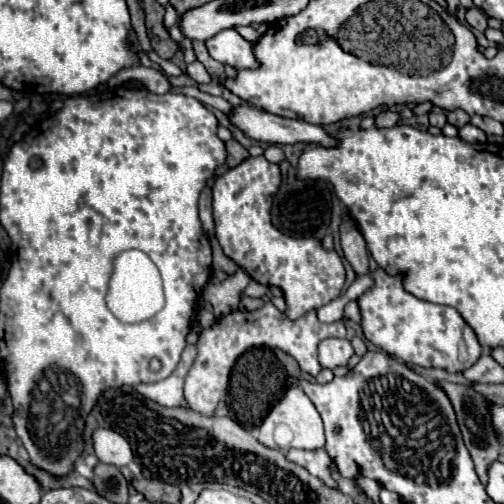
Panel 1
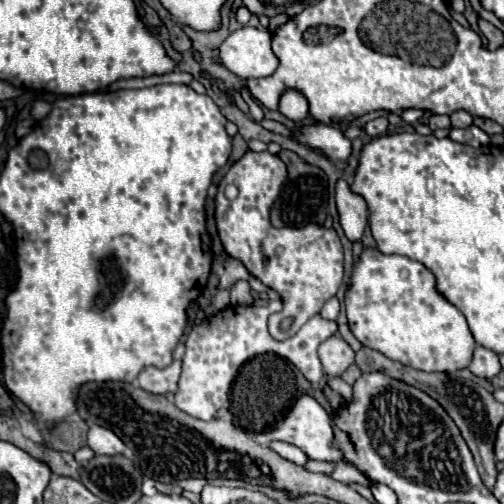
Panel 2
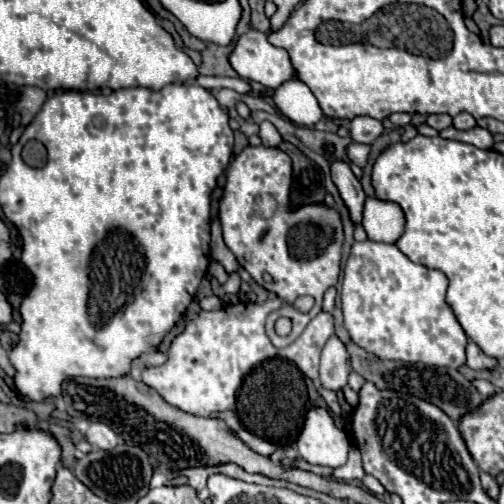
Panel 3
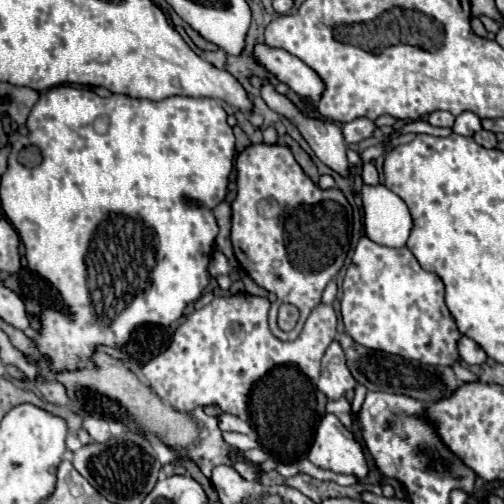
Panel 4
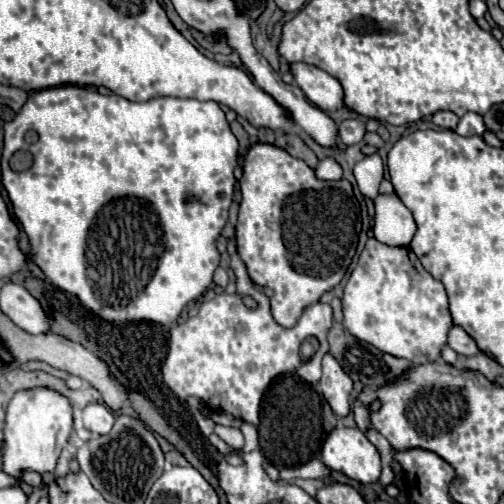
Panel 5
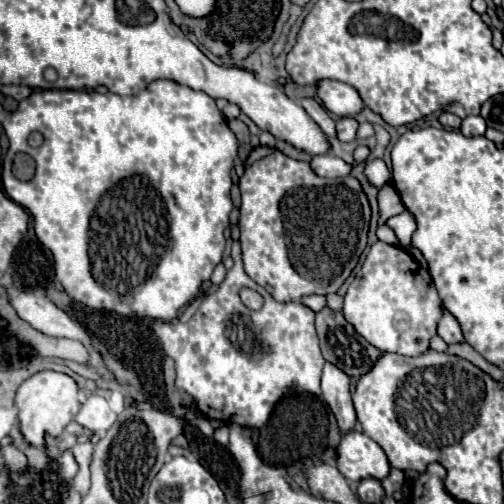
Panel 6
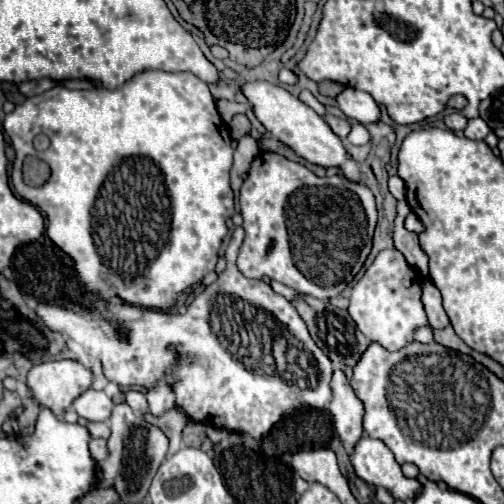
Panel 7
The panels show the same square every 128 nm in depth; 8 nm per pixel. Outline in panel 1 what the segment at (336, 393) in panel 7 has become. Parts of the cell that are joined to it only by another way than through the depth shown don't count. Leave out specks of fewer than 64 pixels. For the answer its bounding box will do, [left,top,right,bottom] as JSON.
[318,338,354,370]

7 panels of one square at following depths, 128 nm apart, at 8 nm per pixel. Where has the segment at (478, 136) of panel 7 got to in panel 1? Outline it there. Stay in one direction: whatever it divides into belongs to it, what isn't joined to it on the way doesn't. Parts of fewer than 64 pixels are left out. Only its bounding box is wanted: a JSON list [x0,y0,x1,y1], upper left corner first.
[446,110,470,128]

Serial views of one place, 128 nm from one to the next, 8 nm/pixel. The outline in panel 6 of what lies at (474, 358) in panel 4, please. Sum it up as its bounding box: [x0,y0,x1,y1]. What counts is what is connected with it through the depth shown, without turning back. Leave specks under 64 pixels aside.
[438,310,464,344]

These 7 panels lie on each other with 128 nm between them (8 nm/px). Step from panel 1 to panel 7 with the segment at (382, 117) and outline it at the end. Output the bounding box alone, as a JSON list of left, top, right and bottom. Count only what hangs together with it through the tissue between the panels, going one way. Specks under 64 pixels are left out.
[324,114,350,138]

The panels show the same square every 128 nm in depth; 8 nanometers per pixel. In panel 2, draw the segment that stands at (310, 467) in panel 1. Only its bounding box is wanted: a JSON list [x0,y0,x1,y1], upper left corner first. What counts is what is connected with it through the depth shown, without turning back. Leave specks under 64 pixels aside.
[270,442,310,466]

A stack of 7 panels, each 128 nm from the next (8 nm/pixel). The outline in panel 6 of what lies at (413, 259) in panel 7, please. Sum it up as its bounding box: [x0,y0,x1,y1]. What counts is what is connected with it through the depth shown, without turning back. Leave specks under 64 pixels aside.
[378,184,406,222]

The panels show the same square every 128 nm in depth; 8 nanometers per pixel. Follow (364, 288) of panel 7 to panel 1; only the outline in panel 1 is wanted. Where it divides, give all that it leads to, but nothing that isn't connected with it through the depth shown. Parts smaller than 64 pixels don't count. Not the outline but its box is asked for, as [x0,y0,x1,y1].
[358,270,482,372]

